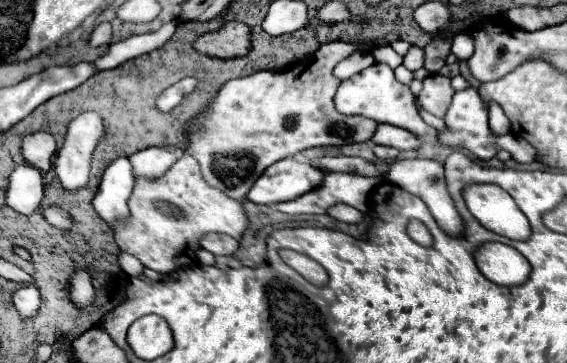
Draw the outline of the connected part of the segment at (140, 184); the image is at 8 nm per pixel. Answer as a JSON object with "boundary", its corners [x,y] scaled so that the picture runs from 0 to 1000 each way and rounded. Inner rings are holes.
{"boundary":[[[332,427],[317,433],[289,482],[275,493],[243,488],[236,526],[226,548],[226,570],[229,598],[212,603],[205,609],[205,620],[198,620],[201,664],[208,669],[212,691],[236,702],[254,736],[272,741],[279,752],[303,752],[317,736],[344,733],[346,700],[335,700],[335,689],[349,686],[349,664],[360,642],[381,636],[423,658],[427,636],[437,625],[437,598],[427,576],[427,559],[409,554],[384,521],[374,521],[353,488],[346,438]],[[272,554],[296,554],[300,565],[325,576],[325,603],[310,603],[275,581],[268,565]]]}

